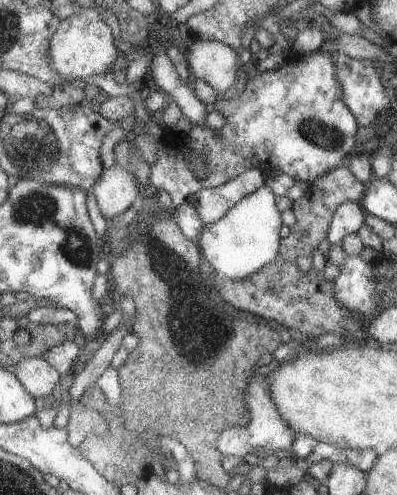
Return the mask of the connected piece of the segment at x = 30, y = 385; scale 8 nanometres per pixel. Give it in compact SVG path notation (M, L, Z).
M46 358L23 359L16 367L18 379L39 402L48 397L60 381L60 372Z

